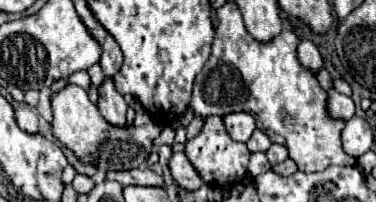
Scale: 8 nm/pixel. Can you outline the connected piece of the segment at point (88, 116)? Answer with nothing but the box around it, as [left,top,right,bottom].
[52,72,162,172]

